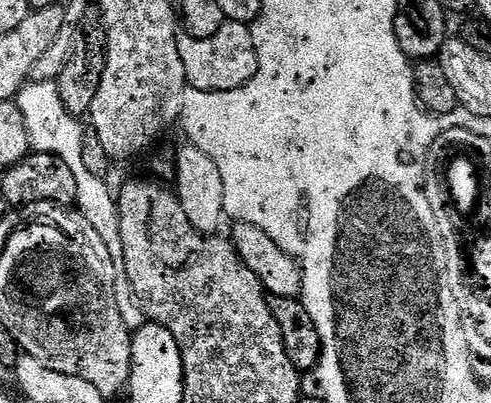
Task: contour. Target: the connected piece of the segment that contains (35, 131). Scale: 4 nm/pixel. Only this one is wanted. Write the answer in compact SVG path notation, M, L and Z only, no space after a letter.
M30 80L19 90L17 104L21 115L25 119L27 134L31 140L32 150L36 153L51 153L57 159L61 159L73 171L73 179L77 179L77 199L75 205L93 228L97 235L105 239L105 247L109 247L109 255L113 255L113 267L116 274L125 274L125 251L121 243L121 227L119 226L119 203L116 194L104 178L93 175L85 167L82 154L82 139L85 132L85 125L80 118L65 111L65 103L61 103L61 91L58 84L53 81L32 81Z

